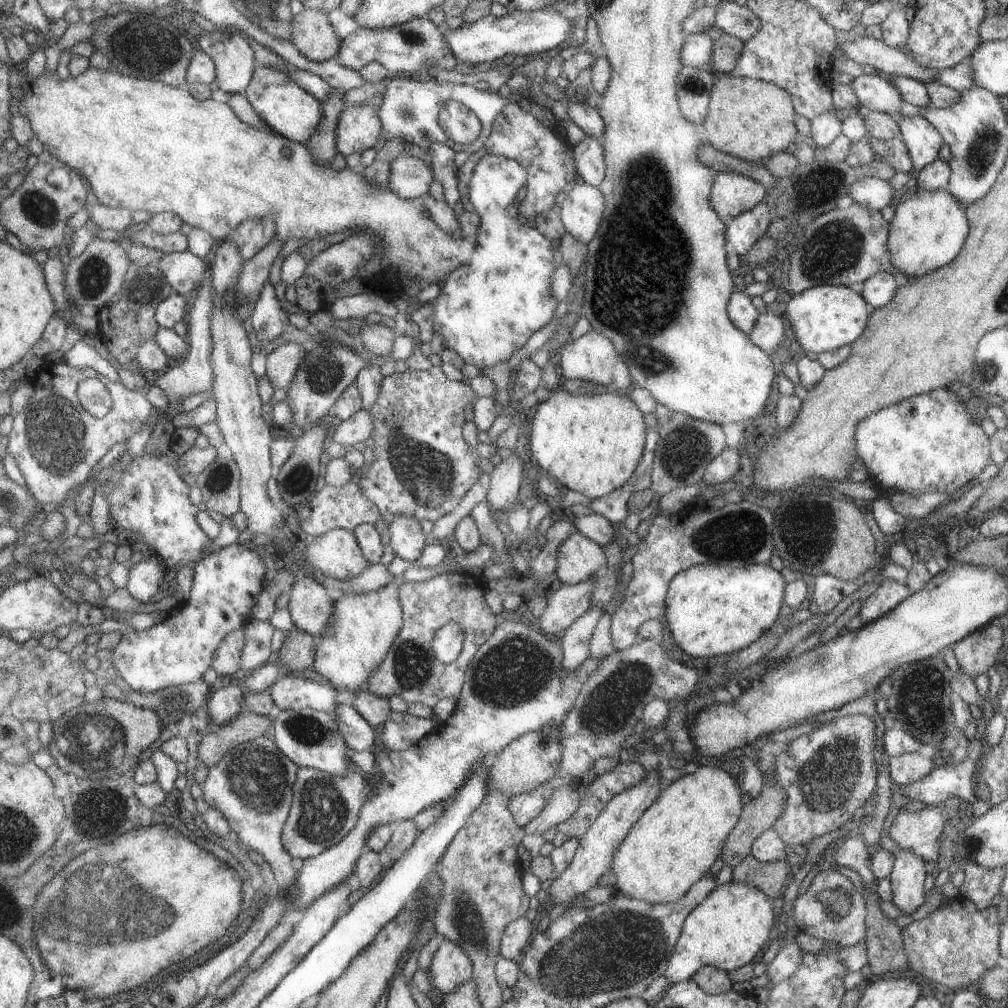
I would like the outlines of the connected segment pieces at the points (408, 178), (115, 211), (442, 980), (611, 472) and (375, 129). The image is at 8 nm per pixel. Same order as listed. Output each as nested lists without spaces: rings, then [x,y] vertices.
[[[405,153],[394,162],[390,186],[401,198],[420,200],[430,193],[435,179],[433,166],[429,168],[426,160]]]
[[[94,193],[91,194],[87,210],[91,215],[91,221],[100,229],[115,229],[124,232],[134,227],[134,211],[127,207],[106,207],[99,203]]]
[[[450,938],[443,941],[431,967],[434,986],[445,994],[454,992],[462,984],[473,980],[474,972],[474,960],[466,948]]]
[[[558,387],[552,391],[552,396],[546,402],[534,408],[531,417],[529,459],[537,462],[554,481],[592,501],[614,492],[616,488],[628,482],[643,456],[646,426],[642,412],[627,394],[612,394],[606,391],[598,395],[578,395],[564,392]]]
[[[371,105],[348,107],[339,123],[340,154],[349,158],[374,148],[384,133],[382,116],[381,109]]]

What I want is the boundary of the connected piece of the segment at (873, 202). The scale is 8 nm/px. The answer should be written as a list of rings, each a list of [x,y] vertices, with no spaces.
[[[875,177],[860,178],[850,186],[850,198],[854,203],[881,211],[885,206],[891,206],[895,190],[890,182]]]

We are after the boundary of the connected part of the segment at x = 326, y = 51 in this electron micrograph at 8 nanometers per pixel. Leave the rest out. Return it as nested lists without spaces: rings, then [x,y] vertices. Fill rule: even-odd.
[[[306,9],[295,16],[294,44],[310,61],[324,63],[342,51],[343,40],[328,15],[319,9]]]

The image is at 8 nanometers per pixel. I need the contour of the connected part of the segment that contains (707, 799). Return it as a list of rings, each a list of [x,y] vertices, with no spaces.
[[[702,761],[694,773],[678,778],[659,794],[616,848],[610,872],[616,876],[617,893],[649,904],[668,904],[708,875],[744,807],[741,783],[732,776]]]

